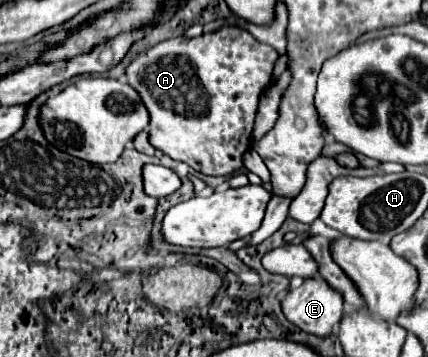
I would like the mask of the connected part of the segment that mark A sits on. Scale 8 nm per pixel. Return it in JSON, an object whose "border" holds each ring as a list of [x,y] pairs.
{"border":[[[224,25],[218,31],[204,33],[196,39],[168,39],[142,53],[130,63],[126,77],[150,111],[150,143],[168,157],[184,161],[204,175],[230,175],[238,171],[242,167],[242,155],[250,147],[250,133],[260,93],[270,85],[278,57],[280,55],[274,47],[260,43],[246,29],[236,25]]]}

